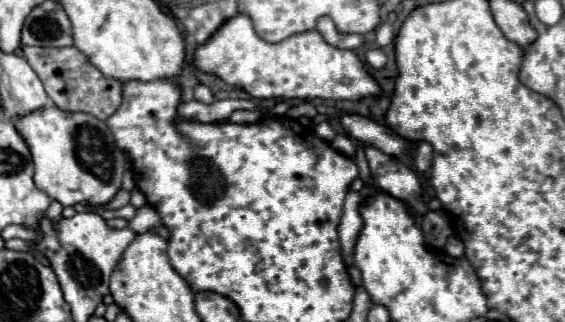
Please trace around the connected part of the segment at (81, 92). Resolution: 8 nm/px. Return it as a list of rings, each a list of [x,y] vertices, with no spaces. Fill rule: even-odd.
[[[22,47],[24,57],[30,67],[40,77],[48,97],[64,111],[84,111],[102,121],[106,121],[122,103],[122,83],[118,79],[110,79],[104,75],[82,55],[76,47]],[[88,63],[90,63],[90,79],[88,79]],[[106,81],[106,87],[104,87]]]

